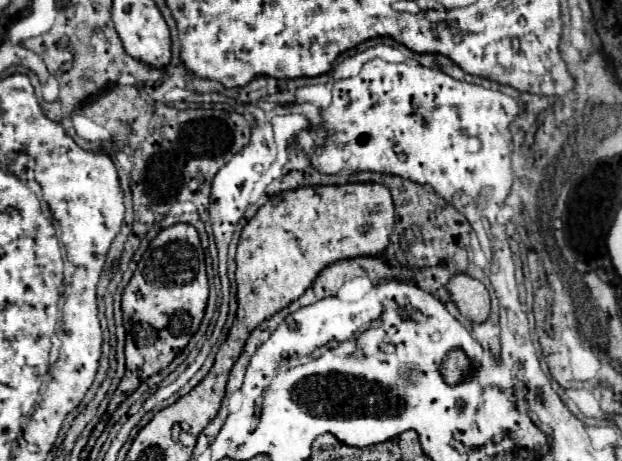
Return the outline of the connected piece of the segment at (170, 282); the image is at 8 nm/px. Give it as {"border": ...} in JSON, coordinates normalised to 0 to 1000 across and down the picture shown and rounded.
{"border":[[[283,484],[277,492],[260,497],[251,518],[241,527],[228,562],[222,566],[222,579],[203,618],[196,636],[196,679],[199,679],[199,714],[203,714],[203,809],[177,866],[177,883],[186,887],[186,874],[193,866],[203,866],[219,848],[219,839],[238,822],[238,813],[251,813],[257,796],[270,796],[277,787],[277,770],[289,766],[289,753],[302,744],[309,731],[309,718],[322,705],[322,692],[328,688],[334,653],[334,605],[331,605],[331,579],[328,579],[328,544],[318,518],[318,505],[302,484]]]}

